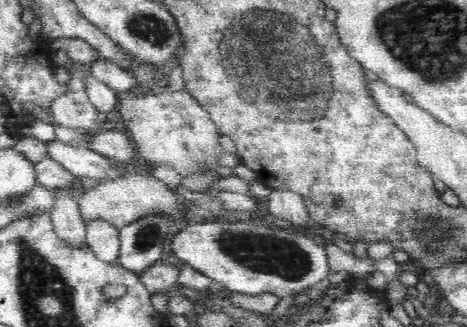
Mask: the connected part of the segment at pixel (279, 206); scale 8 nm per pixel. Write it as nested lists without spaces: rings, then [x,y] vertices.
[[[287,190],[273,192],[269,199],[271,205],[268,211],[272,216],[291,222],[299,228],[309,228],[313,224],[301,196],[295,192]]]

